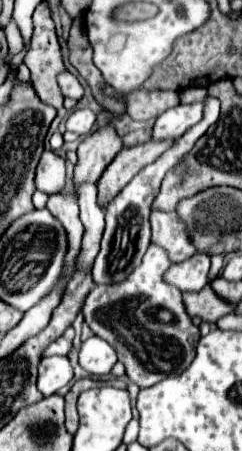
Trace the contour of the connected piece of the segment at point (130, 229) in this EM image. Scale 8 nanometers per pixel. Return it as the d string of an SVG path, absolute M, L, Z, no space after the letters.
M206 97L206 101L208 101L208 105L204 107L202 121L196 123L192 129L188 129L188 133L184 133L176 141L176 145L172 145L172 149L168 149L168 153L162 153L162 157L158 157L152 165L146 165L106 207L106 231L102 237L102 249L100 249L100 253L94 261L94 269L92 269L92 279L96 285L118 285L140 265L142 255L146 253L148 243L150 243L152 201L158 195L164 175L172 169L172 165L176 165L176 161L180 161L180 157L184 157L194 147L194 143L206 133L206 129L212 123L216 123L216 119L220 115L220 101L216 97Z

